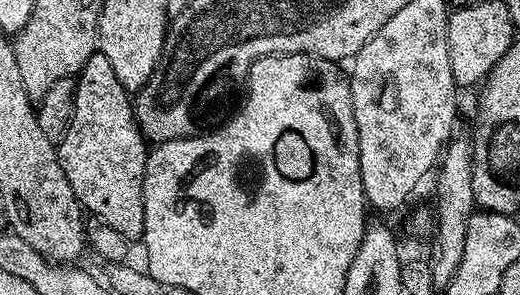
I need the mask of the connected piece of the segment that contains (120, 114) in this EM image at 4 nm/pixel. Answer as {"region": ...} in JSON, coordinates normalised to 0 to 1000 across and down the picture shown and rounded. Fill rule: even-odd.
{"region":[[[175,183],[144,264],[137,417],[121,471],[110,485],[110,505],[117,569],[125,569],[125,600],[133,610],[133,637],[140,637],[162,715],[173,736],[202,746],[202,759],[212,759],[219,780],[233,786],[233,800],[248,814],[273,810],[279,773],[275,600],[283,566],[287,485],[267,444],[254,322],[233,285],[233,271],[225,271],[217,217],[210,217],[210,203],[202,203],[198,183]]]}

